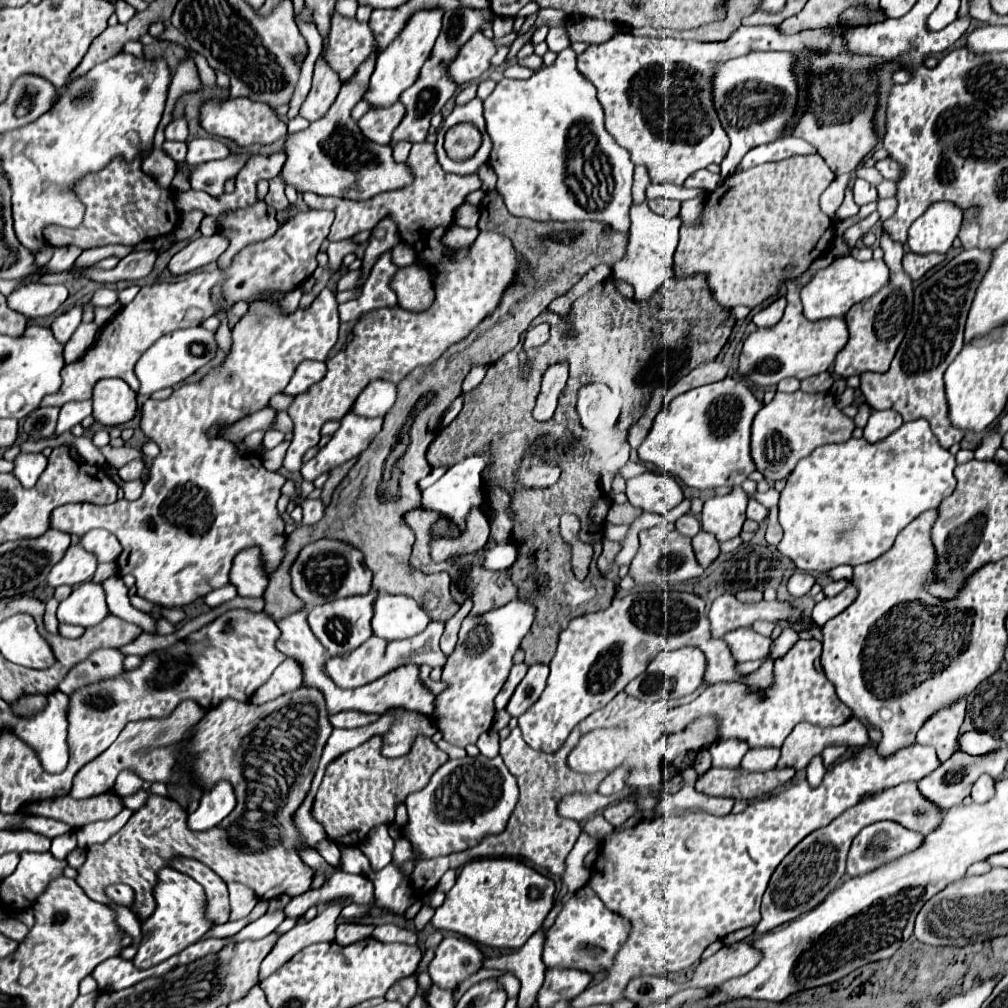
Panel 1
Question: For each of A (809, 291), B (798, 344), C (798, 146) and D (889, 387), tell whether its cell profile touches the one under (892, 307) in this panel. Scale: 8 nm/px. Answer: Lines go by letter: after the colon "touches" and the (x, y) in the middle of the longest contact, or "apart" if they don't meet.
A: touches (875, 292)
B: touches (848, 338)
C: apart
D: touches (900, 343)

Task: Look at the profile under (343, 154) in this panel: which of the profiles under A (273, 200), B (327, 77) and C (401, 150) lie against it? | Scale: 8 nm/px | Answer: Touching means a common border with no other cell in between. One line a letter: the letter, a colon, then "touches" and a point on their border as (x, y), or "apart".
A: touches (282, 180)
B: touches (330, 107)
C: touches (393, 158)

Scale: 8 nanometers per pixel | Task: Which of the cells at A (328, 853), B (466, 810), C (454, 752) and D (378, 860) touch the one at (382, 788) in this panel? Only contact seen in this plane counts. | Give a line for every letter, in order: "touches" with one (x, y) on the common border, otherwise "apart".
A: touches (332, 840)
B: touches (428, 781)
C: touches (443, 751)
D: touches (370, 830)

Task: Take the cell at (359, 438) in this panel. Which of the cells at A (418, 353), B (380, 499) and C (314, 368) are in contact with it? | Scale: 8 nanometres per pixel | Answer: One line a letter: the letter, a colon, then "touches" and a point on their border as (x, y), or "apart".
A: touches (344, 415)
B: touches (373, 438)
C: apart

